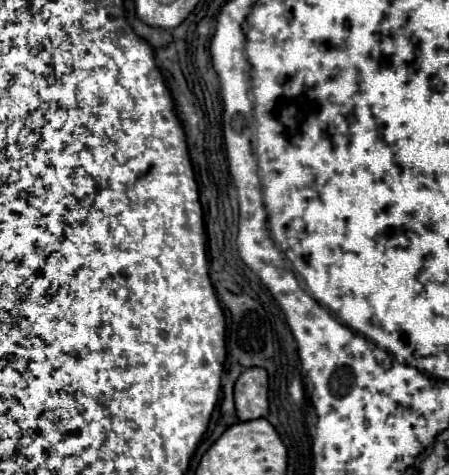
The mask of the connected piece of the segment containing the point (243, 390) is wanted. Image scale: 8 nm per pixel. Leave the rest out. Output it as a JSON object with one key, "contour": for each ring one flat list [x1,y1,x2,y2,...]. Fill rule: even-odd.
{"contour":[[261,367,245,369,235,383,235,409,241,421,261,419,269,411,267,373]]}

